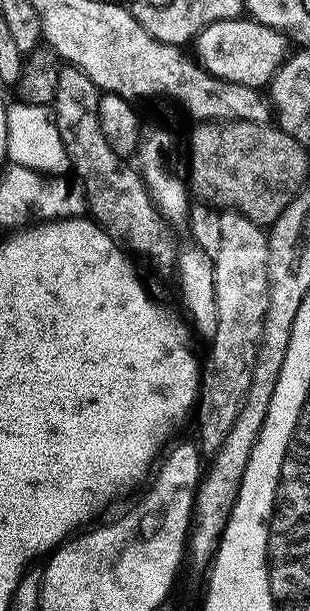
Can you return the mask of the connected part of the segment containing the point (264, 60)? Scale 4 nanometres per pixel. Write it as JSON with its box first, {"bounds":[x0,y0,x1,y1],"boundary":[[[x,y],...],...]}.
{"bounds":[194,17,290,89],"boundary":[[[245,17],[210,25],[210,29],[206,29],[195,39],[194,48],[196,47],[195,54],[200,66],[205,67],[216,79],[225,79],[234,85],[264,89],[288,62],[288,43],[290,44],[289,36],[284,32]]]}

